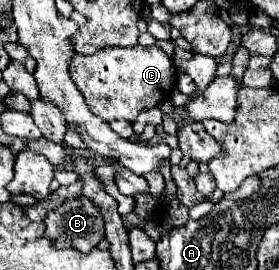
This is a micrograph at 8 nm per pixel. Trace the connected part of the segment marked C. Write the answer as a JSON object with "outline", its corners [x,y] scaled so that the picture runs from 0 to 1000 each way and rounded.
{"outline":[[[480,167],[480,174],[401,174],[401,181],[380,174],[337,204],[272,196],[251,226],[251,285],[280,315],[287,344],[301,352],[301,367],[337,426],[380,441],[387,456],[401,456],[416,441],[480,448],[495,433],[495,419],[516,411],[523,396],[559,396],[616,359],[624,307],[631,307],[631,248],[624,248],[616,219],[559,167],[552,174]]]}

